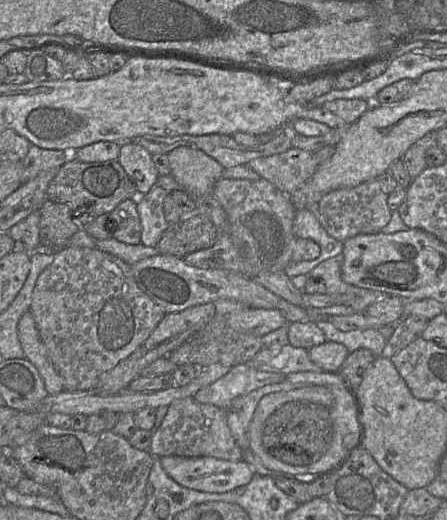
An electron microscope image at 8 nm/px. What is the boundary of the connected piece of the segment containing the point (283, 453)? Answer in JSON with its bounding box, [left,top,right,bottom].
[227,382,360,484]

